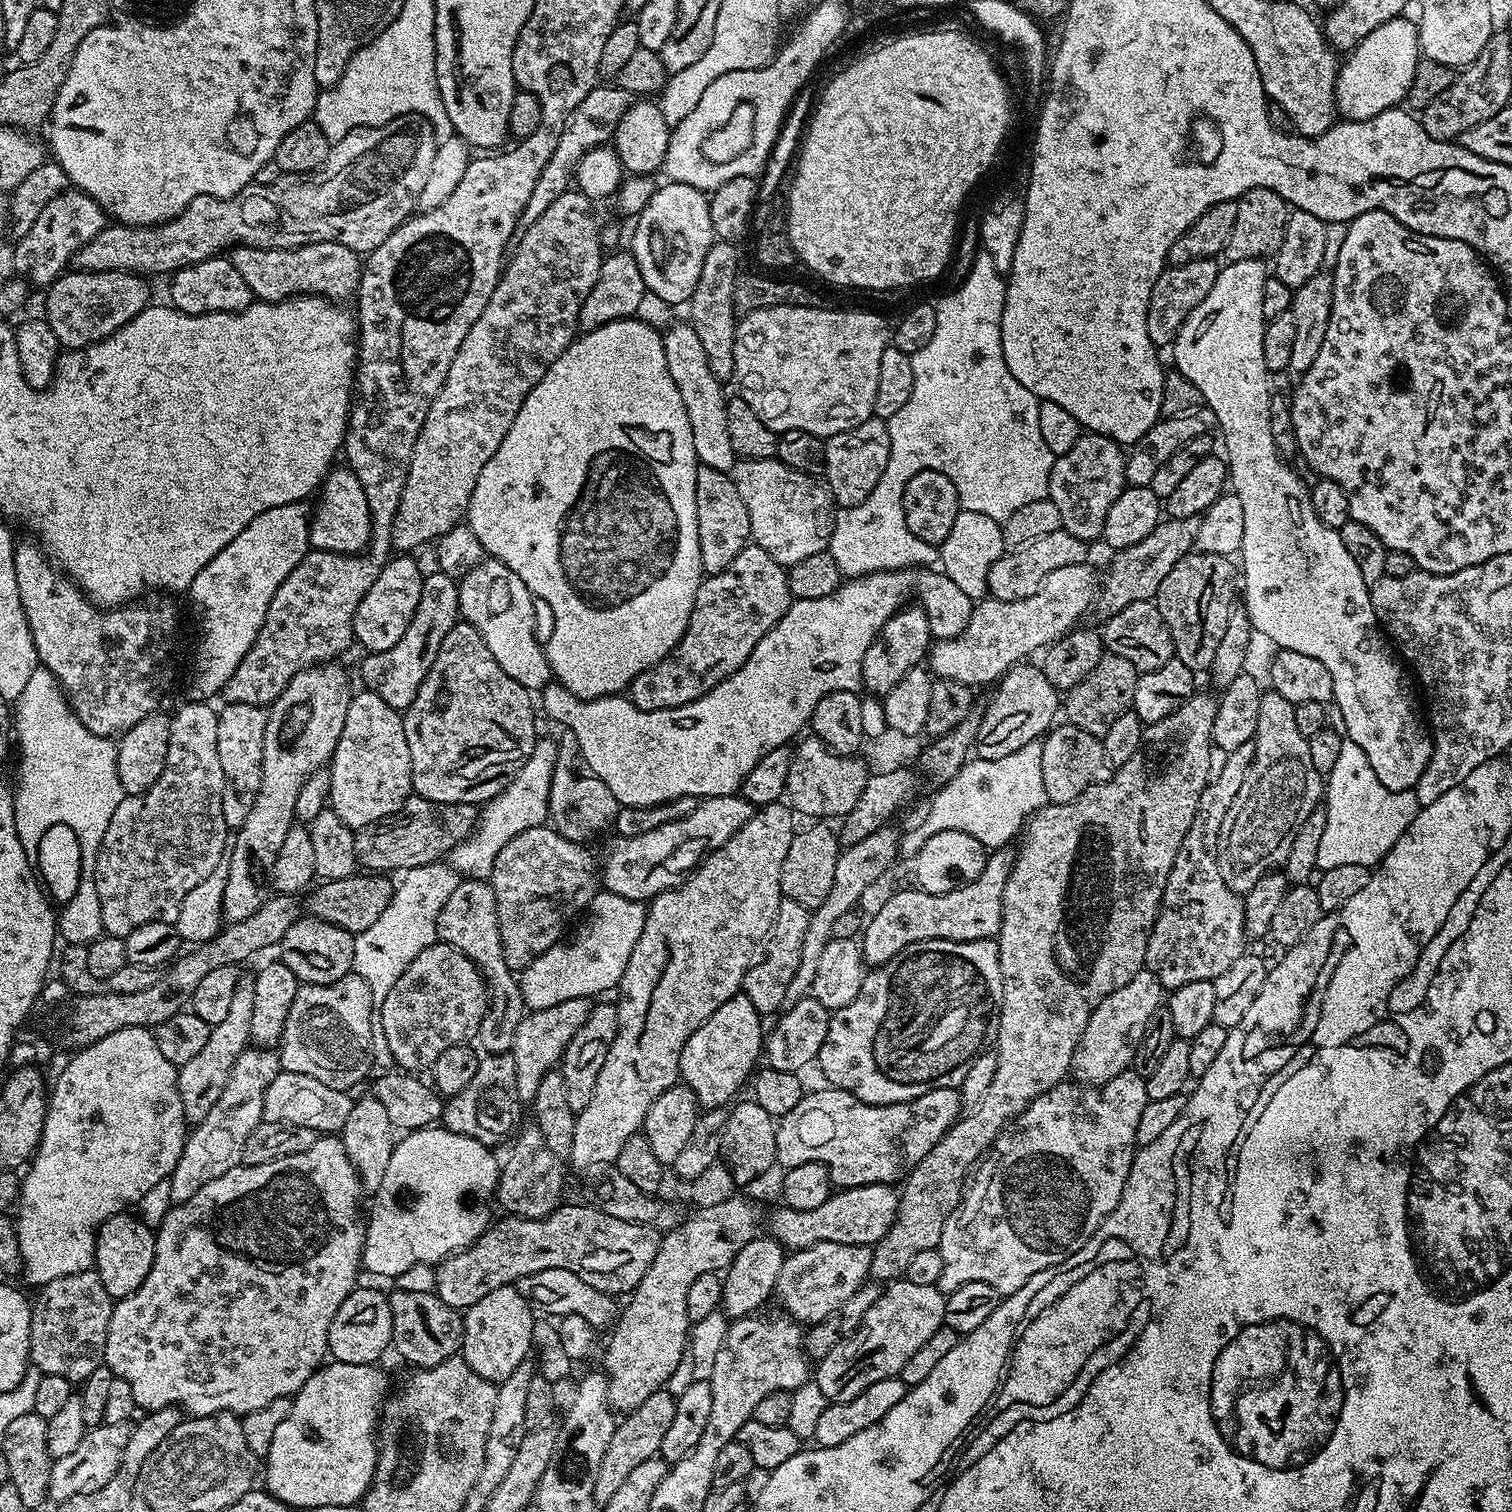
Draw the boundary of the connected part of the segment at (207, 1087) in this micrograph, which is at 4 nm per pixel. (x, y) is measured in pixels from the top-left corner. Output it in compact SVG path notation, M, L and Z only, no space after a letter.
M241 975L238 986L234 990L234 999L230 1002L230 1011L222 1017L222 1022L212 1025L210 1038L202 1045L199 1054L194 1054L190 1062L179 1065L176 1081L178 1094L182 1102L184 1119L189 1125L199 1124L206 1114L210 1114L210 1106L218 1102L222 1089L226 1086L226 1078L230 1078L230 1070L234 1070L234 1062L249 1047L250 1018L254 1015L254 979L251 975Z

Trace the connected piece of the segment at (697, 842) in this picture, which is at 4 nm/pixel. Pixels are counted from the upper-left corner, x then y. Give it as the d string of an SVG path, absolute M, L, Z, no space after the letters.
M743 794L710 796L701 799L698 808L686 817L668 821L656 829L639 832L636 836L614 839L615 841L609 846L604 860L602 856L603 887L614 894L622 894L622 898L641 902L651 902L658 894L671 888L679 888L682 878L687 877L709 852L714 851L715 848L721 848L726 842L730 842L730 838L734 838L734 834L738 834L738 830L742 830L742 826L746 826L746 822L750 822L753 811L754 805Z

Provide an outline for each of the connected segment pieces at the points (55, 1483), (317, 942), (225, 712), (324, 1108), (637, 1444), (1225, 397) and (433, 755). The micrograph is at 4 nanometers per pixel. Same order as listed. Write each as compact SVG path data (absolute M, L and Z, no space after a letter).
M100 1424L97 1428L89 1428L84 1433L82 1442L71 1454L59 1457L50 1470L48 1483L48 1500L53 1505L66 1502L66 1498L74 1498L78 1494L94 1494L94 1490L102 1490L110 1478L118 1470L122 1462L122 1454L126 1454L126 1442L132 1437L132 1424Z
M304 914L281 938L278 960L279 963L290 966L290 970L294 970L301 984L338 982L353 971L355 941L355 935L342 930L342 926L334 926L330 922L318 919L317 916Z
M238 702L225 703L218 712L218 762L222 762L222 818L226 818L229 829L240 828L246 822L246 814L250 814L250 806L254 806L258 786L262 782L262 746L266 742L267 711L261 705Z
M281 1070L264 1095L264 1120L306 1126L318 1134L339 1134L346 1126L346 1118L354 1103L353 1097L350 1097L348 1092L334 1090L334 1086L318 1082L318 1078L310 1078L310 1074Z
M661 1390L650 1394L642 1406L638 1406L633 1412L627 1413L617 1423L614 1430L614 1438L610 1438L610 1446L606 1446L606 1454L602 1457L602 1466L598 1466L598 1479L594 1482L594 1498L597 1505L603 1506L610 1502L611 1496L622 1486L622 1481L629 1476L646 1458L657 1455L662 1446L662 1437L665 1436L670 1422L674 1418L674 1406L676 1396L667 1390Z
M1234 260L1225 263L1221 267L1214 286L1210 286L1210 294L1206 294L1206 298L1202 298L1202 302L1198 302L1198 306L1194 306L1194 310L1186 318L1182 330L1178 330L1176 339L1170 345L1172 360L1176 363L1173 365L1175 371L1183 374L1190 382L1194 382L1194 386L1198 386L1198 394L1202 394L1204 404L1210 410L1214 410L1218 432L1224 435L1225 453L1223 452L1223 455L1226 457L1228 466L1230 488L1242 502L1242 514L1246 525L1246 530L1242 534L1242 546L1238 553L1238 560L1244 563L1244 572L1242 568L1242 592L1244 588L1242 605L1248 612L1253 629L1262 631L1267 637L1272 638L1277 649L1298 650L1298 654L1307 654L1310 658L1318 658L1318 662L1322 662L1322 666L1326 666L1326 670L1330 670L1330 682L1334 682L1332 700L1334 705L1336 704L1337 710L1340 711L1341 722L1344 723L1344 728L1342 727L1343 735L1347 739L1358 742L1358 746L1362 746L1362 754L1366 754L1370 766L1374 766L1374 774L1378 774L1378 782L1382 782L1382 786L1386 786L1386 790L1407 792L1415 789L1418 778L1422 778L1426 766L1430 762L1432 757L1432 737L1425 721L1422 719L1421 709L1420 712L1416 709L1416 696L1412 693L1413 681L1411 679L1408 681L1404 677L1404 672L1406 673L1405 665L1398 659L1393 645L1389 643L1380 625L1376 623L1376 615L1372 609L1370 585L1362 578L1362 573L1359 572L1354 558L1350 558L1350 553L1346 551L1346 545L1342 543L1339 531L1325 526L1318 518L1318 514L1314 514L1309 485L1307 483L1304 485L1303 478L1288 465L1290 464L1289 461L1280 454L1278 446L1274 444L1274 437L1270 430L1270 404L1273 393L1270 389L1268 390L1270 373L1266 366L1266 358L1262 358L1262 338L1264 337L1264 325L1266 323L1262 314L1262 286L1266 286L1270 275L1269 269L1264 269L1264 266L1266 266L1264 260Z
M463 622L456 623L450 630L450 634L446 634L446 638L442 638L442 646L438 646L438 658L434 658L434 666L430 666L430 674L426 674L422 686L418 686L418 694L414 694L414 702L410 702L410 706L403 709L402 712L404 729L406 730L406 746L410 746L413 793L430 802L480 806L493 800L502 790L506 790L506 786L510 786L514 774L518 774L518 770L524 765L526 758L530 758L530 750L534 750L538 739L536 712L532 709L532 700L528 696L531 696L529 689L523 688L518 682L514 682L514 678L510 678L510 674L506 674L506 670L502 670L502 666L498 666L494 654L490 654L486 642L482 642L482 634L478 634L478 630L474 630L474 626Z

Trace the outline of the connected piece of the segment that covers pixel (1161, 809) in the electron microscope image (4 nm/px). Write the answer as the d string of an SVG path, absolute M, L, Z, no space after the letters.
M1193 691L1184 703L1179 704L1170 714L1166 714L1166 718L1162 718L1162 722L1147 725L1144 730L1143 746L1137 750L1134 758L1130 758L1130 762L1119 765L1105 784L1090 786L1085 792L1078 794L1078 798L1074 798L1070 802L1061 804L1049 802L1039 808L1034 815L1028 817L1022 829L1022 840L1025 840L1025 844L1021 846L1020 852L1018 848L1015 853L1012 861L1012 873L1010 878L1006 878L1006 890L1002 890L1002 926L1000 935L995 937L998 946L998 966L1002 970L1002 1002L1000 1003L1000 1021L994 1033L994 1044L996 1040L994 1051L998 1062L998 1070L994 1070L994 1083L990 1085L986 1098L982 1098L982 1106L961 1115L951 1130L936 1143L934 1150L930 1150L930 1154L926 1154L926 1158L922 1158L922 1162L918 1162L918 1166L914 1166L903 1181L902 1187L899 1189L900 1205L898 1214L894 1218L894 1224L890 1226L890 1230L886 1230L886 1234L872 1248L868 1274L873 1281L891 1282L901 1279L907 1264L921 1250L939 1248L942 1226L946 1226L946 1218L950 1218L950 1214L960 1204L966 1191L966 1181L969 1179L974 1165L992 1147L1000 1129L1007 1128L1012 1119L1020 1115L1020 1111L1031 1100L1038 1098L1040 1094L1046 1094L1056 1084L1065 1083L1066 1077L1072 1071L1072 1059L1076 1048L1080 1045L1080 1037L1084 1035L1086 1026L1090 1022L1090 1014L1094 1014L1098 1002L1102 1002L1102 998L1106 998L1114 990L1122 990L1122 986L1126 986L1126 982L1130 982L1130 978L1134 978L1134 974L1145 971L1146 946L1150 938L1150 930L1156 921L1156 915L1160 912L1162 894L1166 890L1166 878L1170 878L1170 870L1174 866L1174 858L1178 858L1182 838L1186 838L1186 830L1190 830L1190 822L1194 822L1194 810L1198 810L1198 798L1202 798L1202 790L1208 785L1207 770L1210 766L1210 750L1213 748L1212 727L1214 726L1217 697L1200 691Z

